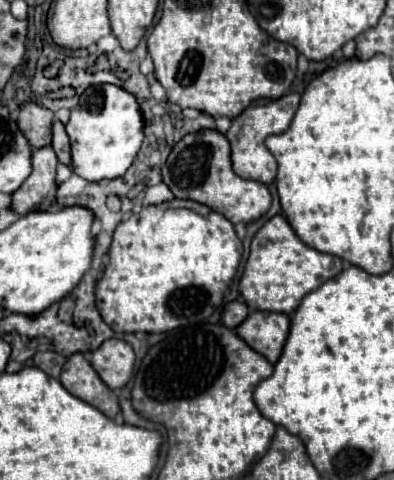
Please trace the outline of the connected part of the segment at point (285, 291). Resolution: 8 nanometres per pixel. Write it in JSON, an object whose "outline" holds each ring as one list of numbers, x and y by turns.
{"outline":[[277,214,261,226,251,242,251,254,239,282,239,292,245,298,247,306,253,310,291,314,299,306,303,296,317,290,321,282,337,276,341,270,341,258,303,244,287,218]]}

